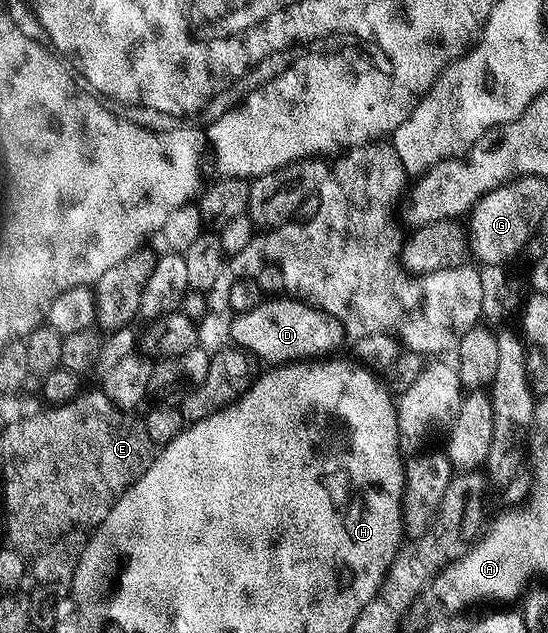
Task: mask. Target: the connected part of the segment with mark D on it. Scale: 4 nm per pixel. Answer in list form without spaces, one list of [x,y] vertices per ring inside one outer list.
[[[264,298],[254,310],[235,313],[231,318],[231,343],[257,361],[265,360],[268,366],[324,358],[346,340],[344,327],[334,317],[295,298]]]

